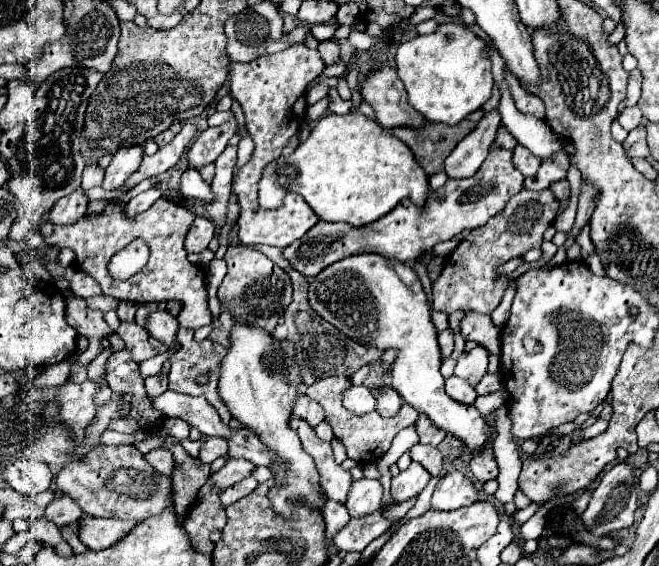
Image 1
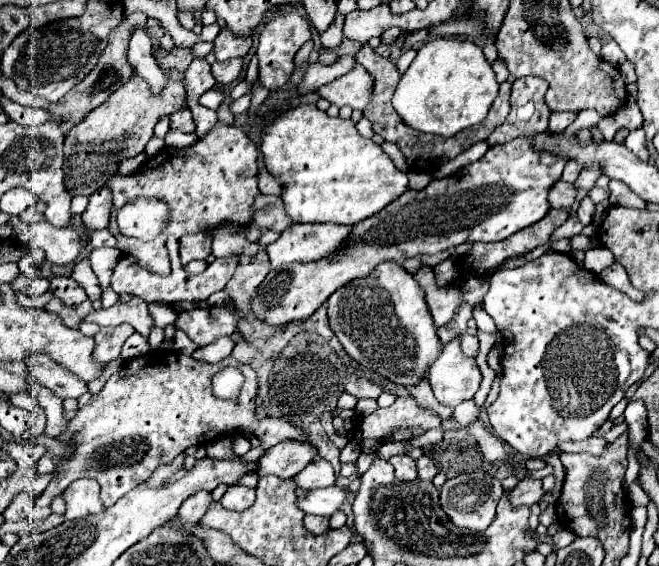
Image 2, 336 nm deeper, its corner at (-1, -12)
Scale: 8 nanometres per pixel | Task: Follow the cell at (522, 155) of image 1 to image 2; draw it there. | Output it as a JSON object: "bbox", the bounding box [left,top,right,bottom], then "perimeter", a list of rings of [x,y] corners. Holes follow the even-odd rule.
{"bbox":[550,182,578,208],"perimeter":[[[558,182],[554,184],[554,190],[550,190],[550,206],[552,208],[570,208],[576,200],[576,194],[578,190],[568,184],[568,182]]]}

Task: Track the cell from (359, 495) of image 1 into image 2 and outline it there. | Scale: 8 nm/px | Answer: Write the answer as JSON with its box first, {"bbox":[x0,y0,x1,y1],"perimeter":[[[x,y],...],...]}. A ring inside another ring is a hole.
{"bbox":[296,486,346,516],"perimeter":[[[328,486],[328,488],[316,488],[308,490],[304,498],[296,498],[296,506],[304,514],[320,514],[320,516],[332,516],[336,510],[342,508],[346,498],[344,488],[340,486]]]}

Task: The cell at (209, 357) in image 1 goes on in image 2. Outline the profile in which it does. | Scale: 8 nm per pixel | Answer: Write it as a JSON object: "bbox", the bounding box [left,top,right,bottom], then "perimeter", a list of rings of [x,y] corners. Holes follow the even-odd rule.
{"bbox":[32,350,308,518],"perimeter":[[[152,350],[124,362],[118,372],[108,378],[100,394],[96,398],[92,396],[90,402],[68,420],[66,432],[58,436],[58,440],[68,444],[74,452],[64,456],[58,474],[34,500],[32,518],[48,518],[50,502],[78,480],[78,476],[98,480],[102,504],[108,508],[140,482],[148,480],[158,466],[170,464],[186,448],[208,444],[218,436],[244,436],[252,446],[262,448],[272,448],[284,440],[308,440],[308,436],[288,420],[268,416],[258,420],[254,416],[256,390],[256,372],[236,362],[232,356],[218,364],[208,364],[192,356],[176,354],[174,350]],[[228,366],[240,368],[246,378],[238,400],[224,400],[212,392],[212,376]]]}

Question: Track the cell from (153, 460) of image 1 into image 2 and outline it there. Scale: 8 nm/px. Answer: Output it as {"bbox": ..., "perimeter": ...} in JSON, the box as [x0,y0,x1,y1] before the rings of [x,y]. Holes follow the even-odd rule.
{"bbox":[176,492,212,524],"perimeter":[[[198,492],[198,496],[190,496],[190,500],[186,500],[186,504],[180,506],[176,516],[182,522],[196,524],[204,516],[204,512],[210,506],[210,502],[212,502],[212,496],[208,492]]]}

